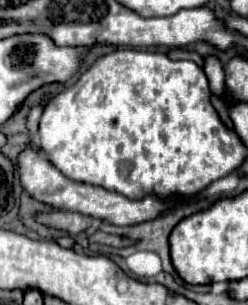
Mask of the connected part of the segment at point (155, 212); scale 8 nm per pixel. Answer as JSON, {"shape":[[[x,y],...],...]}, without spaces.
{"shape":[[[26,145],[26,149],[18,155],[16,167],[20,173],[20,185],[22,185],[24,193],[28,193],[32,199],[46,203],[50,207],[56,207],[56,209],[76,211],[76,213],[96,217],[96,219],[102,219],[102,221],[108,221],[114,225],[136,225],[142,221],[150,221],[150,219],[158,217],[166,207],[166,203],[160,201],[158,197],[144,197],[140,201],[130,201],[128,197],[124,197],[120,193],[106,191],[102,187],[94,187],[88,183],[70,181],[48,159],[42,159],[38,149],[34,149],[32,145]]]}

